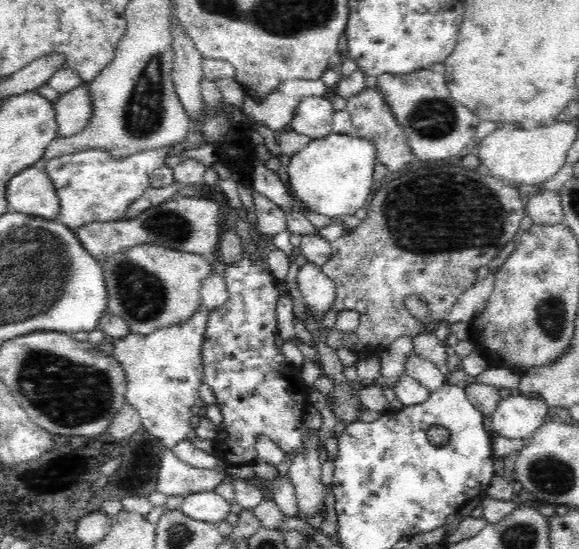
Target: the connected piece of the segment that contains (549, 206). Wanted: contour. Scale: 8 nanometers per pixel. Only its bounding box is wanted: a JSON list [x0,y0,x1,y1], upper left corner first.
[525,191,563,225]

